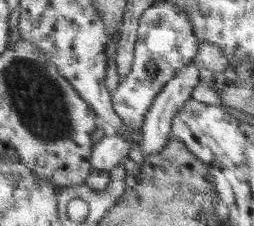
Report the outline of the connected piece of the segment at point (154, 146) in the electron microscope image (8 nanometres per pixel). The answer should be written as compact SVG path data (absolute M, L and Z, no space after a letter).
M196 64L186 66L177 75L158 96L147 114L141 144L144 156L160 155L168 146L173 134L174 118L194 98L196 88L201 84L200 68Z

